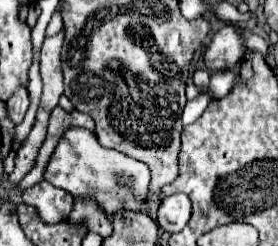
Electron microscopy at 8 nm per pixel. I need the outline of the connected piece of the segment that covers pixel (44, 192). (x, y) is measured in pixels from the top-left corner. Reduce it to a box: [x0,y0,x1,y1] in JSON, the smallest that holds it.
[23,180,73,224]

